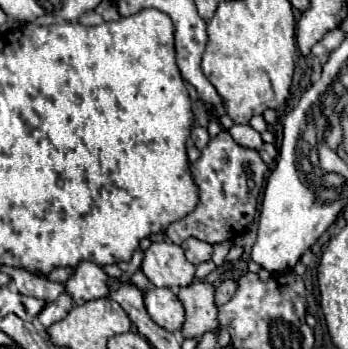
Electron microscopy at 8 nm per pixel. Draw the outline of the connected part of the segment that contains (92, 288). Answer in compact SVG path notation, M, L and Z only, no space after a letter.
M81 261L63 285L65 293L73 299L73 303L83 305L91 299L107 297L107 279L109 275L99 265L91 261Z

